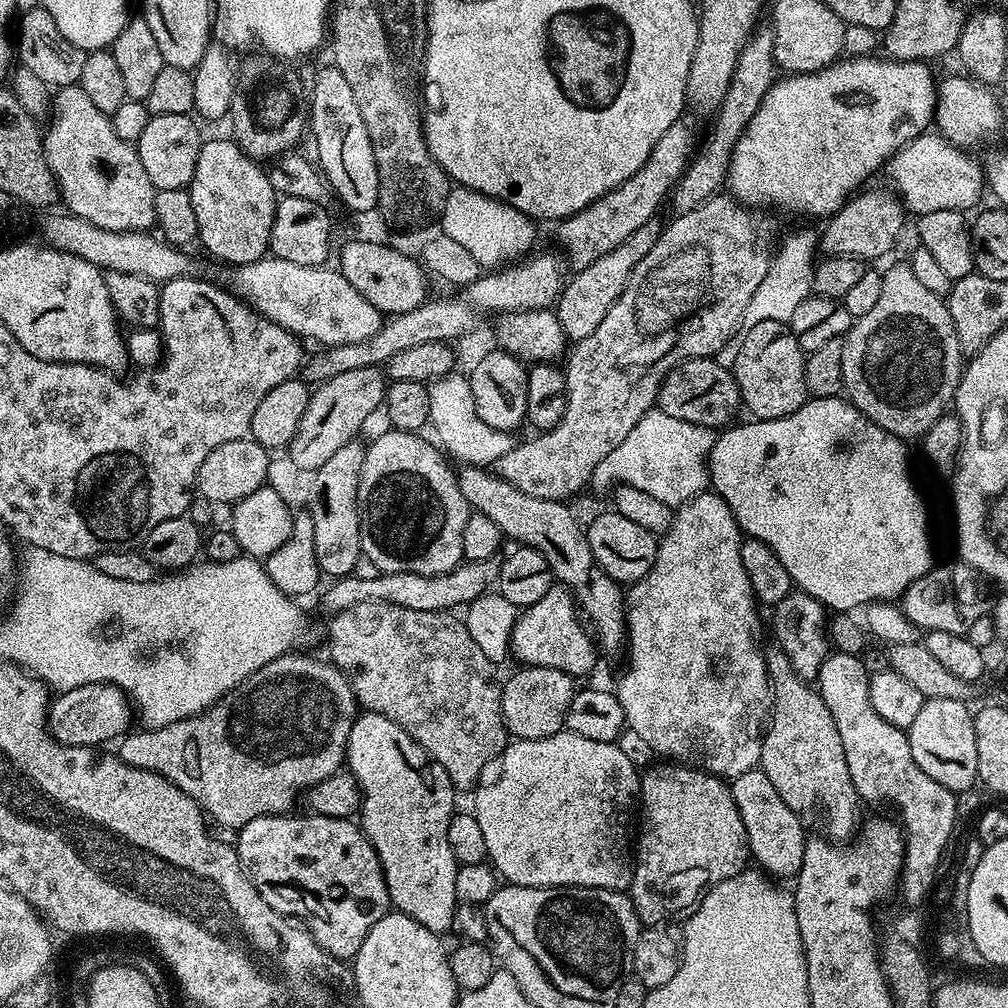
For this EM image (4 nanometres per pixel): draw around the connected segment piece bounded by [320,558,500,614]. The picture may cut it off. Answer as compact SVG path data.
M469 560L462 562L454 570L441 576L422 576L413 572L380 572L376 576L360 577L360 574L342 576L331 581L332 584L324 592L320 604L328 611L335 614L344 608L354 606L358 602L386 602L394 606L402 606L406 610L426 610L427 612L443 612L456 610L456 607L467 606L472 601L485 595L488 588L497 583L500 575L500 560Z

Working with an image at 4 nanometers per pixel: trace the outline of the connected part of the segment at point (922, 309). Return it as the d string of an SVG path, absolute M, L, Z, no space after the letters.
M907 263L883 269L878 302L867 314L855 317L843 342L842 378L847 399L891 436L923 437L953 403L962 371L958 334L947 303L919 284Z

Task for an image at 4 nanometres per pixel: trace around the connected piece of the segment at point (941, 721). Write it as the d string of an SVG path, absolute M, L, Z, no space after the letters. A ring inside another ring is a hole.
M934 698L925 700L922 710L918 710L918 718L906 729L910 742L910 754L914 754L914 762L934 782L946 786L952 792L963 794L973 783L977 783L978 742L974 734L974 712L963 700L950 698Z

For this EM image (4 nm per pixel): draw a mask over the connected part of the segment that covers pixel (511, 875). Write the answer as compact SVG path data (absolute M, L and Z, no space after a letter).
M570 731L559 732L550 738L538 738L537 740L513 739L499 757L500 773L496 781L489 786L488 792L484 786L477 787L476 808L474 815L478 826L482 830L482 838L486 838L486 850L491 867L507 883L518 886L534 886L535 888L563 888L575 886L578 888L611 888L624 890L631 885L632 870L634 867L633 857L630 855L630 836L628 840L628 823L632 820L632 807L635 809L640 795L641 773L636 772L632 760L620 749L619 743L594 742L594 738L582 738L582 734L574 734Z

